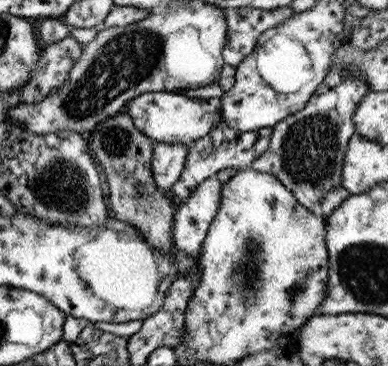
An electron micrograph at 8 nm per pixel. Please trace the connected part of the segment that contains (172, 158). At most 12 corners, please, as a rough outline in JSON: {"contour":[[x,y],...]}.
{"contour":[[156,144],[151,155],[155,186],[170,192],[189,150]]}

